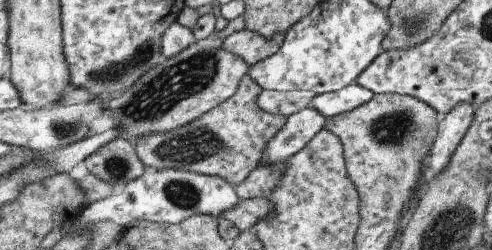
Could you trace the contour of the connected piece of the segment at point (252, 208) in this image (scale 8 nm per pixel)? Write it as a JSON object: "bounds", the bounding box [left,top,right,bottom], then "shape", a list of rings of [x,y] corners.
{"bounds":[222,199,274,232],"shape":[[[243,199],[238,201],[232,209],[224,211],[222,216],[229,219],[239,227],[241,232],[251,231],[260,223],[260,219],[266,219],[274,211],[274,205],[268,199]]]}

